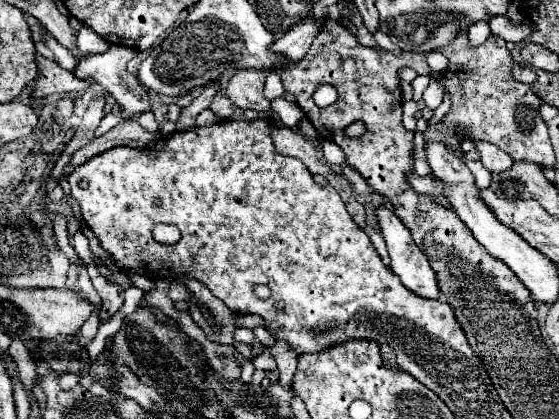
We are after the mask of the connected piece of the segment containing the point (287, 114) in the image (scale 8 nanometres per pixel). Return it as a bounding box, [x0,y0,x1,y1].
[272,98,304,128]

